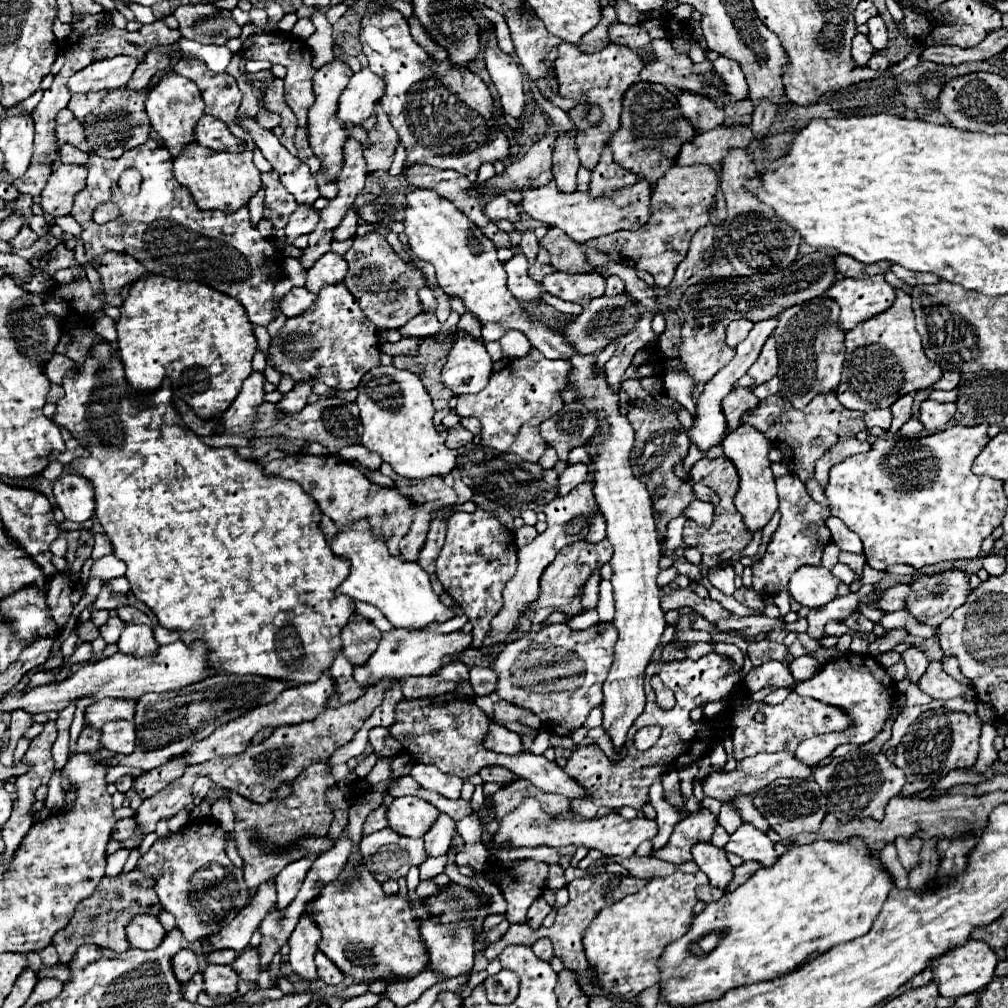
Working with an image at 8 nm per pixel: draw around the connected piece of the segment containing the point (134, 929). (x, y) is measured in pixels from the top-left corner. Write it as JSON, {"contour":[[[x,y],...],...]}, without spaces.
{"contour":[[[152,914],[134,916],[134,920],[130,920],[124,930],[126,930],[130,946],[142,948],[142,950],[156,948],[160,944],[160,940],[164,938],[164,934],[166,934],[166,930],[158,922],[158,918],[152,916]]]}

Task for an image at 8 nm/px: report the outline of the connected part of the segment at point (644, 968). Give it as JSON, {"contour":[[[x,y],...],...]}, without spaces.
{"contour":[[[674,872],[664,878],[654,878],[640,892],[624,896],[596,916],[584,934],[584,950],[590,964],[596,966],[598,984],[608,994],[632,1000],[660,980],[658,960],[668,944],[688,932],[694,918],[692,908],[698,902],[694,888],[700,884],[708,884],[704,872]]]}

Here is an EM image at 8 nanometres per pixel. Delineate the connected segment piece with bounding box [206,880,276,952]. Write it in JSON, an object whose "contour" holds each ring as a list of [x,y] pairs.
{"contour":[[[270,880],[270,882],[260,884],[260,888],[256,890],[248,906],[240,910],[238,916],[228,926],[220,928],[218,932],[206,938],[218,950],[232,948],[232,950],[242,952],[248,946],[254,928],[260,926],[260,922],[264,920],[264,916],[270,912],[274,904],[276,904],[276,886],[274,886],[274,880]]]}

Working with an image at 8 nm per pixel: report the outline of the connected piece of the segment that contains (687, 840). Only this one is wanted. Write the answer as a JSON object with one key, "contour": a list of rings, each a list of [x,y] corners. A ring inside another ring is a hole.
{"contour":[[[700,808],[694,814],[688,814],[684,820],[680,820],[674,826],[674,832],[668,840],[668,844],[660,850],[652,850],[654,858],[682,864],[692,860],[690,848],[696,842],[708,842],[716,828],[716,816],[708,808]]]}

